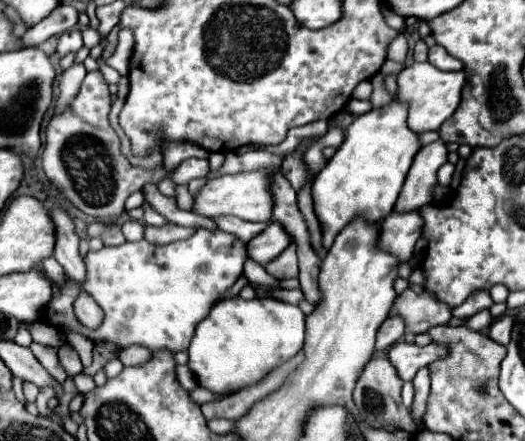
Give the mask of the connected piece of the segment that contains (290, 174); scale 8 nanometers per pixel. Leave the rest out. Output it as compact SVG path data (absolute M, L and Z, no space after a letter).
M292 154L292 156L288 156L284 162L282 162L282 174L286 176L286 180L296 188L296 190L300 190L302 188L302 184L308 180L308 170L304 168L304 164L302 164L302 156L298 156L298 154Z

